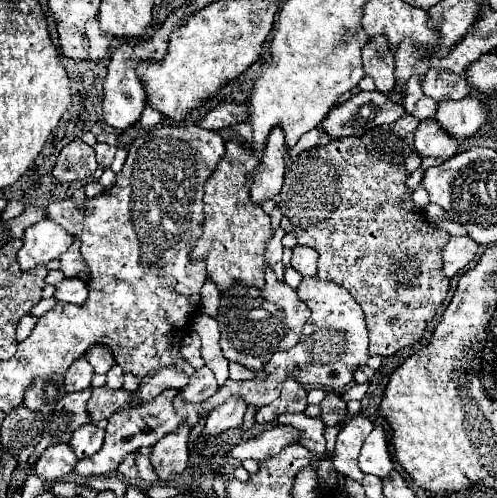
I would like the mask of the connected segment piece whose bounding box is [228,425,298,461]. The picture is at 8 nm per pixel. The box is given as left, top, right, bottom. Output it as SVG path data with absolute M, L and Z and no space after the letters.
M278 425L278 427L272 427L272 429L256 435L254 439L238 441L230 449L228 455L236 461L244 461L244 459L262 461L262 459L276 455L284 445L288 445L292 441L298 441L298 431L288 425Z

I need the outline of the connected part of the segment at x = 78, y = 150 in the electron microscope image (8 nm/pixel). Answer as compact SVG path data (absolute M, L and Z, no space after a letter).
M74 139L60 151L52 175L58 181L82 181L92 177L96 169L98 163L94 157L94 149L82 143L80 139Z

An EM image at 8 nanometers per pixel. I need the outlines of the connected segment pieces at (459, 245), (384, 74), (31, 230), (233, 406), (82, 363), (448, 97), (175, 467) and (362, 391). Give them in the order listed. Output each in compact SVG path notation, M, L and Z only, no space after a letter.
M452 237L448 245L444 247L444 275L454 277L460 269L464 269L468 263L474 261L478 253L478 243L474 239L466 237Z
M374 37L366 47L364 47L364 71L368 77L374 79L376 89L380 93L390 93L394 89L394 53L390 57L382 57L386 53L386 37Z
M42 219L24 231L24 245L18 251L16 261L22 271L32 271L38 265L58 259L68 249L72 239L74 237L58 223Z
M230 397L230 401L218 405L218 409L214 409L208 415L206 427L204 427L204 437L214 437L220 435L222 431L228 431L232 427L242 427L242 417L246 411L246 403L244 401L234 401L234 397Z
M80 357L66 371L66 391L84 391L84 389L88 389L92 377L94 377L92 365L84 357Z
M430 69L422 79L422 89L434 101L460 101L472 93L470 83L462 75L446 69Z
M180 425L174 433L168 433L154 445L150 461L162 481L186 469L186 439L190 437L190 431L188 425Z
M362 383L362 385L350 385L344 393L342 393L342 399L344 401L352 401L352 399L362 399L366 395L366 389L368 389L368 383Z

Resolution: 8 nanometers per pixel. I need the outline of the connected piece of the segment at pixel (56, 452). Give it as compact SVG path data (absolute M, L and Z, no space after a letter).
M58 443L48 447L36 461L36 475L46 481L60 481L66 475L74 471L74 465L78 463L78 457L74 457L74 451L68 447L68 443Z

